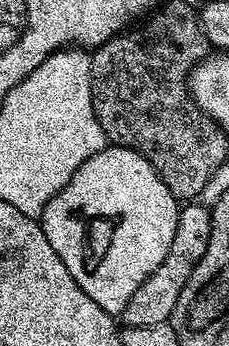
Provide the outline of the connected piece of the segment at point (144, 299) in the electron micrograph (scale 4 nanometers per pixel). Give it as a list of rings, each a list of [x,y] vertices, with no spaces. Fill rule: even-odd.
[[[201,201],[186,202],[178,210],[175,237],[171,237],[171,249],[167,257],[163,257],[159,269],[155,269],[155,273],[151,273],[151,277],[147,277],[147,281],[143,281],[139,289],[135,289],[131,301],[127,301],[119,316],[124,326],[142,327],[169,322],[175,309],[175,301],[179,301],[179,293],[183,293],[183,285],[187,285],[187,277],[195,273],[195,265],[199,265],[199,261],[203,261],[203,253],[207,253],[207,241],[211,241],[212,210],[206,204],[204,207],[197,202]]]

